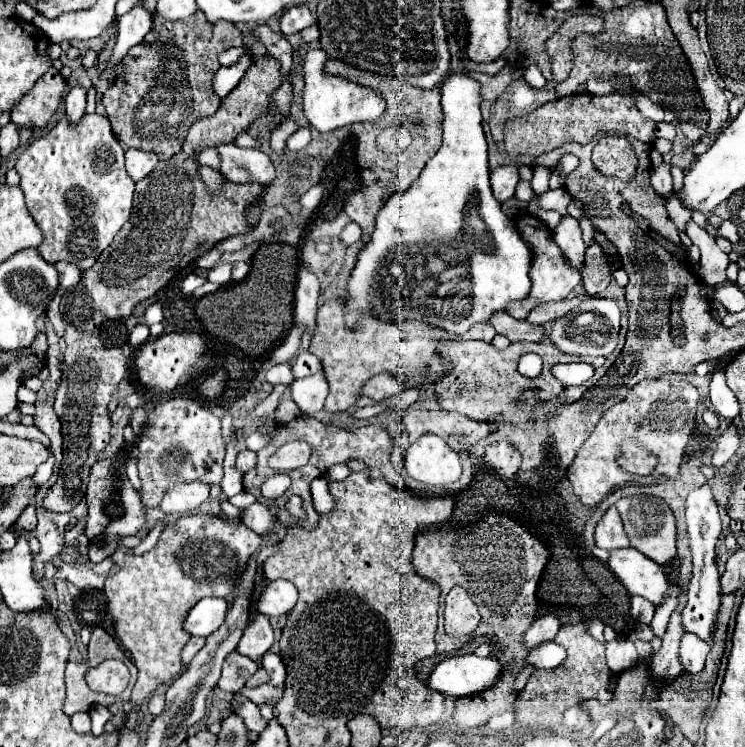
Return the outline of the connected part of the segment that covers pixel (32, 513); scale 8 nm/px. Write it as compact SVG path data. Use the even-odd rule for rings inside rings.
M30 505L28 509L24 509L24 513L16 519L14 529L18 531L32 531L36 527L36 509Z

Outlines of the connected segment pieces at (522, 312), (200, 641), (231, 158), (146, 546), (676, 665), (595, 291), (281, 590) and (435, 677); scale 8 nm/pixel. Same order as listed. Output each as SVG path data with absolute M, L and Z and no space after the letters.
M532 215L518 217L518 219L516 219L516 227L518 227L520 235L530 243L530 247L532 247L532 251L534 251L534 261L532 261L532 269L530 269L532 291L530 291L528 299L524 299L524 301L514 301L514 303L508 305L508 313L510 313L514 319L522 319L522 321L524 321L524 319L528 317L528 313L530 313L536 305L566 299L568 293L580 283L580 273L578 273L576 269L572 269L572 267L564 261L564 257L562 257L558 245L556 245L554 239L552 239L552 233L550 233L548 229L544 229L544 225L542 225L536 217L532 217Z
M192 637L192 639L188 641L188 645L182 649L182 661L184 661L184 665L188 665L188 663L192 661L192 657L194 657L204 645L206 645L206 639L204 639L204 637Z
M218 145L222 169L232 181L256 181L268 185L276 177L276 167L262 151L240 149L236 145Z
M163 520L157 521L154 528L149 531L147 537L137 547L133 548L131 553L134 555L141 555L152 549L152 547L156 545L164 525L165 522Z
M690 575L686 577L684 583L680 583L680 593L678 593L678 607L674 609L672 617L670 617L670 625L662 637L662 647L658 649L658 653L652 657L650 661L650 671L652 677L660 677L660 679L668 679L668 677L678 677L684 667L680 665L680 637L686 633L682 629L682 621L680 621L680 609L684 607L684 589L688 589L688 581Z
M594 241L586 249L586 259L584 259L584 269L582 269L582 285L588 295L598 297L608 287L610 281L612 281L610 265L606 263L606 257L604 257L600 245Z
M278 579L262 589L256 609L268 617L280 617L280 615L288 615L294 609L296 601L298 601L296 587L290 581Z
M456 655L444 659L430 675L428 687L450 697L472 697L496 685L502 675L500 661L494 657Z

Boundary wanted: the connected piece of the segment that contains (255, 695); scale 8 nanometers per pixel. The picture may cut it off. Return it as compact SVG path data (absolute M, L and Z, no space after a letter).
M264 683L258 687L244 687L244 689L240 689L240 695L244 695L254 705L268 705L270 701L280 701L284 697L284 687Z

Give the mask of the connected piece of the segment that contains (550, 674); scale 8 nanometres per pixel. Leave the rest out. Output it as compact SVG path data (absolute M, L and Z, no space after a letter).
M562 625L556 643L566 647L566 661L564 665L550 669L550 671L534 671L524 687L524 691L518 695L514 709L516 709L516 727L522 727L524 731L556 731L562 723L562 713L570 707L568 703L578 703L584 699L598 699L598 701L610 701L610 675L612 671L606 665L604 657L604 645L596 641L584 625Z

